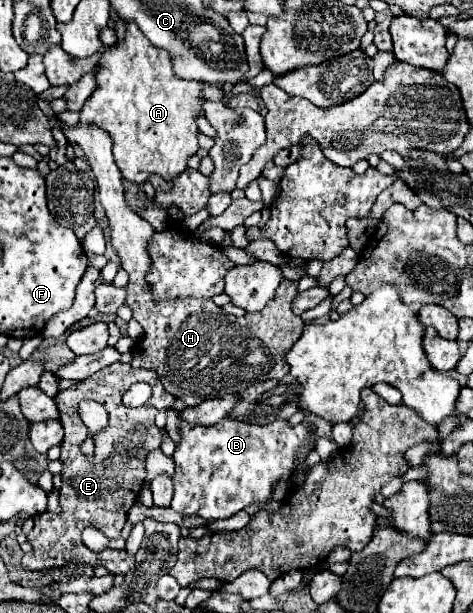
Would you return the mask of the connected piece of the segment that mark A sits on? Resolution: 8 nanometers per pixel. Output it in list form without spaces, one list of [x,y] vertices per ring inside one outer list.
[[[126,22],[126,38],[122,44],[112,48],[104,54],[100,60],[100,72],[96,74],[98,88],[86,100],[80,112],[80,122],[88,124],[94,122],[100,128],[104,128],[112,140],[114,140],[114,158],[116,164],[126,180],[136,182],[142,186],[150,174],[160,174],[162,178],[170,180],[186,170],[188,156],[196,154],[198,140],[196,140],[196,114],[202,110],[200,98],[202,98],[202,82],[194,80],[182,80],[174,74],[168,52],[162,52],[160,48],[154,48],[146,36],[138,30],[136,24]]]

